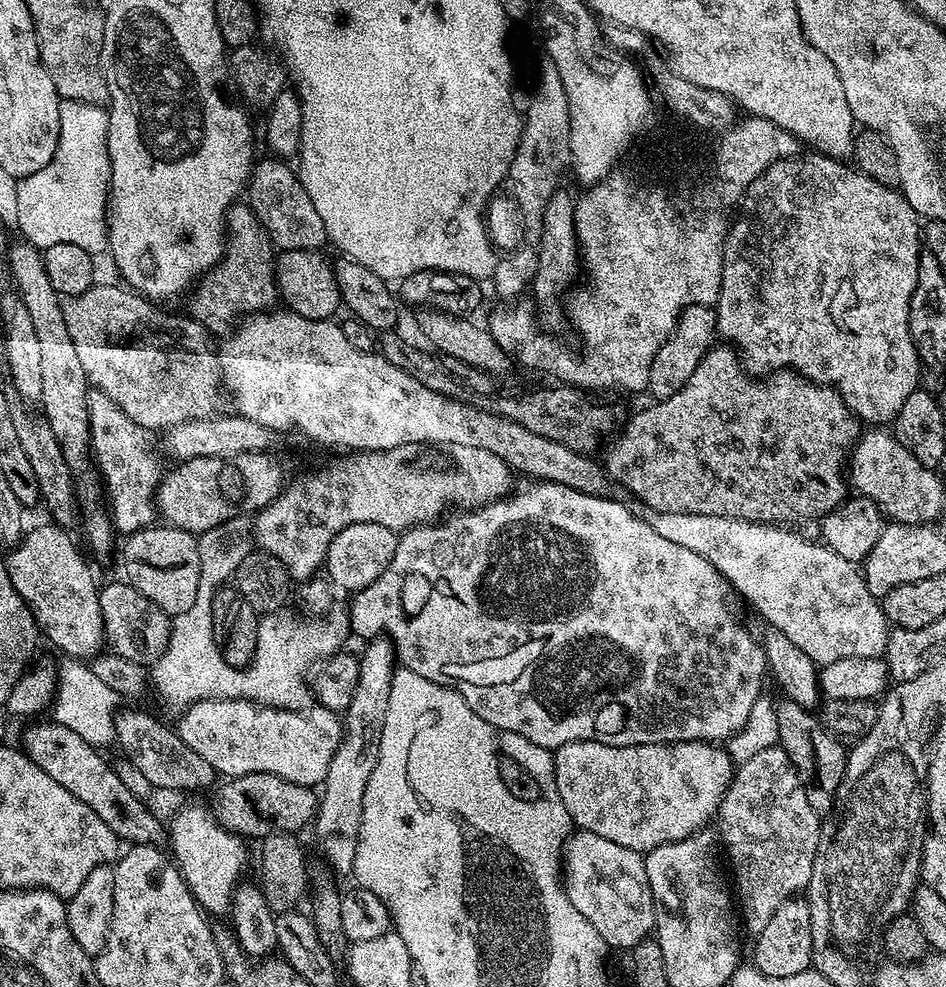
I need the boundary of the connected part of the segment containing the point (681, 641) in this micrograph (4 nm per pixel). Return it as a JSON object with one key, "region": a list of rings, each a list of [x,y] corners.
{"region":[[[528,482],[528,485],[526,485],[526,486],[525,486],[525,488],[524,488],[524,489],[522,489],[522,490],[521,490],[521,492],[519,492],[519,490],[516,490],[516,491],[513,491],[513,492],[512,492],[512,493],[511,493],[511,494],[509,494],[509,495],[507,495],[507,496],[505,496],[505,497],[504,497],[504,499],[503,499],[503,500],[495,500],[495,502],[493,502],[493,503],[492,503],[492,504],[483,504],[483,505],[482,505],[482,507],[481,507],[481,508],[474,508],[474,509],[471,509],[471,510],[463,510],[463,511],[464,511],[464,512],[460,512],[460,513],[458,513],[458,514],[457,514],[457,516],[452,516],[452,517],[450,517],[450,516],[451,516],[451,515],[449,515],[449,516],[448,516],[448,517],[447,517],[447,518],[444,518],[444,519],[441,519],[441,520],[440,520],[440,521],[439,521],[439,522],[437,522],[437,523],[434,523],[434,524],[421,524],[421,525],[420,525],[420,527],[419,527],[419,528],[409,528],[409,529],[408,529],[408,531],[407,531],[407,532],[405,532],[405,533],[403,533],[403,535],[401,535],[401,536],[400,536],[400,537],[399,537],[399,539],[397,539],[397,541],[396,541],[396,549],[395,549],[395,550],[394,550],[394,558],[390,558],[390,566],[386,566],[386,570],[382,570],[382,574],[381,574],[381,575],[380,575],[380,576],[379,576],[379,577],[378,577],[378,578],[377,578],[377,580],[376,580],[376,581],[374,581],[374,582],[373,582],[373,583],[372,583],[372,584],[371,584],[371,585],[370,585],[370,586],[366,586],[366,587],[365,587],[365,588],[364,588],[364,589],[362,589],[362,591],[360,591],[360,592],[357,592],[357,593],[355,593],[355,595],[353,595],[353,596],[352,596],[352,597],[351,597],[351,600],[352,600],[352,608],[351,608],[351,607],[350,607],[350,628],[351,628],[351,631],[352,631],[352,632],[353,632],[353,633],[355,633],[355,635],[356,635],[356,632],[357,632],[357,634],[358,634],[358,635],[360,635],[360,636],[364,636],[364,637],[363,637],[363,638],[375,638],[375,637],[377,637],[377,636],[379,636],[379,635],[381,635],[381,634],[383,634],[383,635],[385,635],[385,636],[387,636],[387,637],[388,637],[388,639],[389,639],[389,640],[391,640],[391,641],[392,641],[392,644],[393,644],[393,645],[394,645],[394,647],[396,647],[396,658],[397,658],[397,661],[399,661],[399,663],[400,663],[400,664],[401,664],[401,665],[403,665],[403,667],[406,667],[406,668],[409,668],[409,669],[410,669],[410,670],[414,670],[414,674],[422,674],[422,678],[430,678],[430,682],[438,682],[438,686],[442,686],[442,687],[443,687],[443,688],[449,688],[449,689],[450,689],[450,690],[454,690],[454,691],[455,691],[455,692],[456,692],[456,693],[457,693],[457,694],[458,694],[458,695],[459,695],[459,696],[461,696],[461,698],[463,698],[463,699],[464,699],[464,701],[465,701],[465,702],[466,702],[466,706],[470,706],[470,710],[474,710],[474,714],[478,714],[478,718],[482,718],[482,719],[483,719],[483,720],[484,720],[484,721],[485,721],[485,722],[487,722],[487,723],[488,723],[488,725],[489,725],[489,726],[491,726],[491,728],[495,728],[495,729],[497,729],[497,730],[499,730],[499,731],[500,731],[500,732],[501,732],[501,733],[503,733],[503,732],[513,732],[513,733],[514,733],[514,734],[518,734],[518,735],[520,735],[520,736],[521,736],[521,737],[522,737],[522,738],[526,738],[526,739],[529,739],[529,740],[530,740],[530,742],[532,742],[532,743],[536,743],[536,744],[537,744],[537,746],[538,746],[538,747],[542,747],[542,748],[546,748],[546,749],[549,749],[549,750],[555,750],[555,749],[557,749],[557,748],[561,748],[561,747],[562,747],[562,746],[563,746],[563,744],[569,744],[569,743],[570,743],[570,742],[578,742],[578,741],[579,741],[579,740],[593,740],[593,741],[594,741],[594,742],[602,742],[602,743],[603,743],[603,744],[609,744],[609,745],[610,745],[610,746],[638,746],[638,745],[639,745],[639,744],[686,744],[686,743],[688,743],[688,741],[689,741],[689,740],[699,740],[699,741],[701,741],[701,742],[727,742],[727,741],[729,741],[729,740],[730,740],[730,739],[731,739],[731,737],[732,737],[732,736],[736,736],[736,735],[738,735],[738,733],[739,733],[739,732],[740,732],[740,731],[742,731],[742,730],[743,730],[743,728],[744,728],[744,727],[745,727],[745,726],[746,726],[746,724],[747,724],[747,719],[748,719],[748,718],[750,718],[750,714],[751,714],[751,711],[752,711],[752,710],[754,710],[754,704],[755,704],[755,703],[756,703],[756,702],[758,702],[758,700],[759,700],[759,698],[760,698],[760,696],[761,696],[761,695],[762,695],[762,693],[763,693],[763,692],[764,692],[764,691],[765,691],[765,688],[764,688],[764,676],[765,676],[765,680],[766,680],[766,673],[767,673],[767,672],[768,672],[768,671],[769,671],[769,667],[768,667],[768,659],[766,659],[766,657],[765,657],[765,656],[764,656],[764,645],[763,645],[763,643],[761,643],[761,641],[760,641],[760,640],[759,640],[759,639],[757,639],[757,637],[756,637],[756,640],[755,640],[755,638],[754,638],[754,637],[752,637],[752,636],[751,636],[751,634],[750,634],[750,633],[748,633],[748,628],[747,628],[747,626],[746,626],[746,625],[744,625],[744,624],[743,624],[743,622],[742,622],[742,621],[740,621],[740,616],[739,616],[739,614],[738,614],[738,613],[736,613],[736,608],[735,608],[735,606],[734,606],[734,605],[732,605],[732,598],[733,598],[733,600],[734,600],[734,591],[733,591],[733,589],[732,589],[732,585],[731,585],[731,584],[729,584],[729,583],[728,583],[728,579],[727,579],[727,578],[725,578],[725,577],[724,577],[724,576],[723,576],[723,574],[722,574],[722,573],[720,573],[720,572],[719,572],[719,571],[718,571],[718,570],[714,570],[714,566],[710,566],[710,562],[709,562],[709,561],[708,561],[708,560],[707,560],[707,559],[706,559],[706,558],[702,558],[702,554],[694,554],[694,550],[686,550],[686,546],[678,546],[678,542],[670,542],[670,541],[669,541],[669,540],[668,540],[668,539],[666,539],[666,538],[662,538],[662,534],[657,534],[657,532],[655,532],[655,530],[654,530],[654,529],[653,529],[653,528],[651,528],[651,526],[649,526],[649,524],[648,524],[648,523],[646,523],[646,522],[645,522],[645,521],[644,521],[644,520],[643,520],[643,519],[642,519],[642,518],[636,518],[636,517],[635,517],[635,516],[634,516],[634,514],[632,514],[632,513],[631,513],[631,510],[630,510],[630,508],[629,508],[629,505],[628,505],[628,504],[627,504],[627,503],[620,503],[620,502],[618,502],[618,501],[614,501],[614,500],[608,500],[608,499],[607,499],[607,498],[606,498],[606,497],[592,497],[592,496],[591,496],[591,495],[590,495],[590,494],[584,494],[584,493],[580,493],[580,492],[579,492],[579,491],[578,491],[578,490],[574,490],[574,489],[573,489],[573,488],[571,488],[571,487],[570,487],[570,486],[562,486],[562,485],[561,485],[561,484],[550,484],[550,483],[547,483],[547,482]]]}

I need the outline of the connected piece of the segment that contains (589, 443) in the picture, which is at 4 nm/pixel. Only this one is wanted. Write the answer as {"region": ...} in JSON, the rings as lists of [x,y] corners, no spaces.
{"region":[[[389,330],[379,335],[379,353],[385,356],[391,365],[404,370],[406,374],[410,374],[412,378],[422,383],[422,386],[429,387],[435,393],[442,393],[444,396],[453,397],[464,403],[472,403],[476,408],[486,409],[500,417],[508,417],[511,421],[518,422],[519,425],[533,431],[534,434],[550,438],[551,441],[561,442],[562,445],[575,452],[595,453],[595,448],[600,443],[603,445],[617,431],[615,410],[607,408],[604,404],[595,404],[588,397],[591,395],[585,394],[571,385],[556,384],[552,386],[554,388],[542,388],[518,396],[506,396],[503,392],[497,392],[492,396],[476,395],[459,380],[449,375],[447,367],[431,351],[428,353],[424,349],[418,348],[398,333],[399,331]]]}

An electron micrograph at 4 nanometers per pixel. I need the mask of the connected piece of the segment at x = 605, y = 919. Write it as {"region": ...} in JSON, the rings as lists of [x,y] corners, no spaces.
{"region":[[[576,830],[569,835],[562,853],[562,883],[564,885],[564,893],[570,898],[570,902],[574,902],[574,910],[578,910],[578,914],[582,914],[582,918],[586,918],[586,922],[590,922],[590,926],[594,926],[594,930],[598,930],[598,934],[604,940],[605,945],[616,948],[624,948],[631,950],[638,942],[649,939],[653,935],[656,926],[656,911],[654,910],[654,902],[650,894],[650,882],[646,878],[646,866],[644,865],[644,856],[641,853],[630,850],[626,846],[618,846],[618,842],[609,842],[607,838],[598,838],[598,834]]]}

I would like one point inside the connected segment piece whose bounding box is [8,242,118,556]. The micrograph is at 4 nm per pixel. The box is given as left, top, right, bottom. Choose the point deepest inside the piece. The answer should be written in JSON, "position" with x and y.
{"position":[65,387]}

